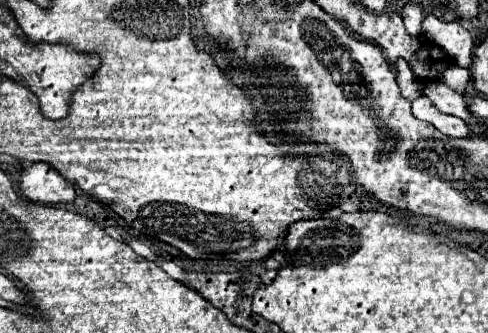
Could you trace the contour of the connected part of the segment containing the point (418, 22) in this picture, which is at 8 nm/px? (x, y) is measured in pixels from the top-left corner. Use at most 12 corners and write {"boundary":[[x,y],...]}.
{"boundary":[[406,5],[402,19],[412,37],[420,37],[424,21],[420,5]]}

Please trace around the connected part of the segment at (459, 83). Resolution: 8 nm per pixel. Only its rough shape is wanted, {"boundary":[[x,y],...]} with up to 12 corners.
{"boundary":[[448,63],[438,81],[464,95],[470,71]]}

